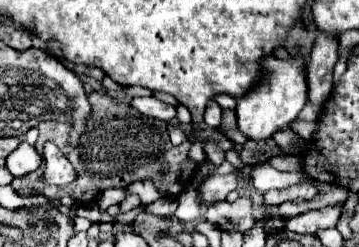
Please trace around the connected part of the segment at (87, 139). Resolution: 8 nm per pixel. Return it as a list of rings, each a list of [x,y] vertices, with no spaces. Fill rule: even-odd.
[[[92,92],[88,94],[88,100],[92,106],[92,114],[88,116],[86,132],[82,132],[82,140],[78,142],[78,148],[70,148],[68,144],[68,134],[70,134],[68,124],[62,122],[38,124],[40,138],[48,138],[54,144],[58,144],[58,148],[70,160],[70,164],[78,174],[78,180],[68,186],[70,198],[74,198],[80,204],[92,204],[100,194],[98,190],[118,188],[116,182],[134,182],[142,178],[152,178],[158,184],[162,196],[178,196],[186,188],[186,184],[190,184],[190,176],[196,164],[190,162],[186,156],[190,148],[188,140],[182,142],[180,146],[172,146],[172,142],[168,140],[166,122],[146,118],[132,106],[110,100],[110,96],[104,92]],[[160,166],[166,166],[164,174],[158,172]],[[104,174],[106,178],[114,178],[116,174],[116,182],[102,182]]]

